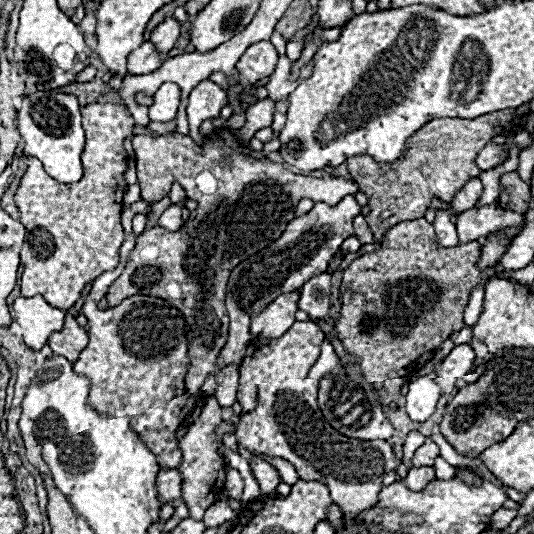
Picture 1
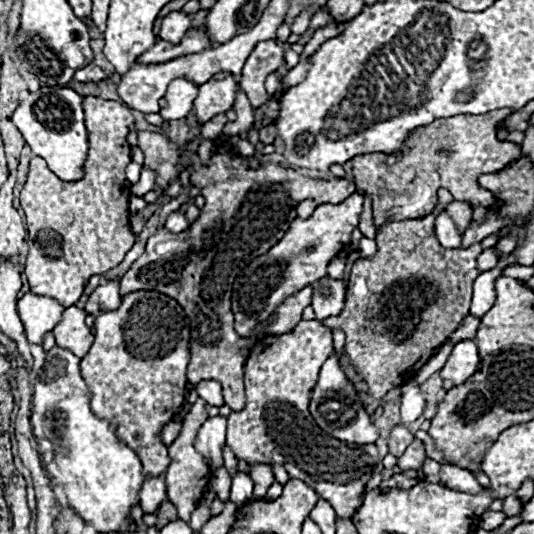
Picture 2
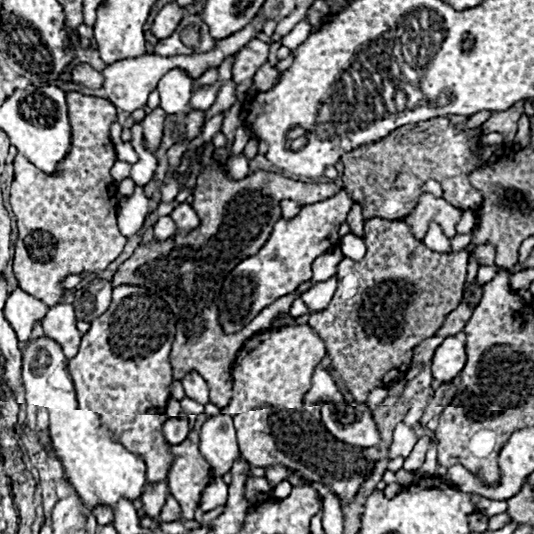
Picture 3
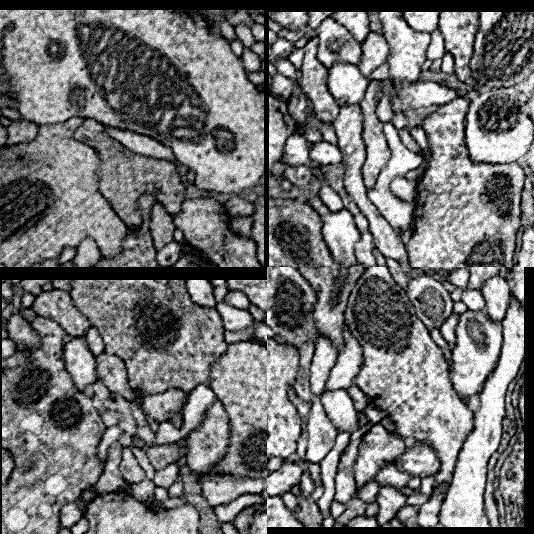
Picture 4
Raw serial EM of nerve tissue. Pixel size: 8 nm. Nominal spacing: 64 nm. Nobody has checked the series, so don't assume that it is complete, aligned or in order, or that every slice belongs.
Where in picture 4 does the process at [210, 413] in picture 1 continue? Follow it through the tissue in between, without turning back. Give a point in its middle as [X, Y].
[376, 448]

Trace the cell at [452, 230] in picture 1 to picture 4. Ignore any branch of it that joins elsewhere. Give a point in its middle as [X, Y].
[88, 254]

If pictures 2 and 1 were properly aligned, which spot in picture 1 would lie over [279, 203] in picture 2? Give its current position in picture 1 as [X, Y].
[271, 205]

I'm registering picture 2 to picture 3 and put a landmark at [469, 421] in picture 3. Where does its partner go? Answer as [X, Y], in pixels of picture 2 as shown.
[460, 421]

